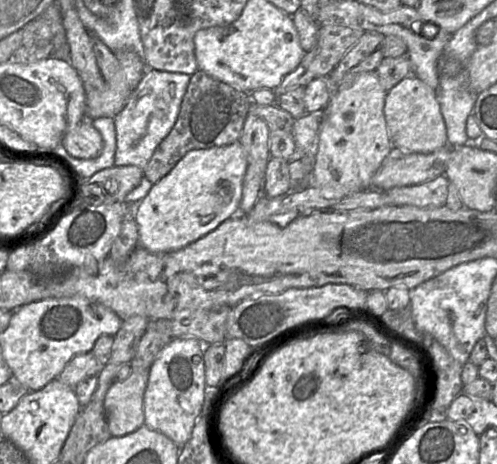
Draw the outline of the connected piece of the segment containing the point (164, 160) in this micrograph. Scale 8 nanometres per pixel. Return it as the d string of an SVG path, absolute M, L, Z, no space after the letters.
M197 70L191 75L177 120L143 170L144 176L155 185L174 168L187 152L225 146L239 141L252 102L250 93Z

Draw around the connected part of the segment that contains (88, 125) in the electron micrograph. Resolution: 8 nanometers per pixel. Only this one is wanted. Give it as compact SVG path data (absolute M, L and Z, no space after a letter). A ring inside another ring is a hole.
M85 115L63 138L62 145L72 157L89 160L101 154L104 142L100 133L93 127L92 121Z

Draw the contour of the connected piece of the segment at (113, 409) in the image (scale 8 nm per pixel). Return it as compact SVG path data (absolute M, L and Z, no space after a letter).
M149 369L132 370L123 381L114 381L104 399L104 412L110 434L122 437L144 425L144 393Z

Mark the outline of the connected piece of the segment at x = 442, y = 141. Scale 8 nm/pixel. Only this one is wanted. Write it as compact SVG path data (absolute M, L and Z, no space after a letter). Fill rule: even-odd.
M414 75L405 77L387 92L384 116L393 147L406 152L431 153L448 145L436 91Z

